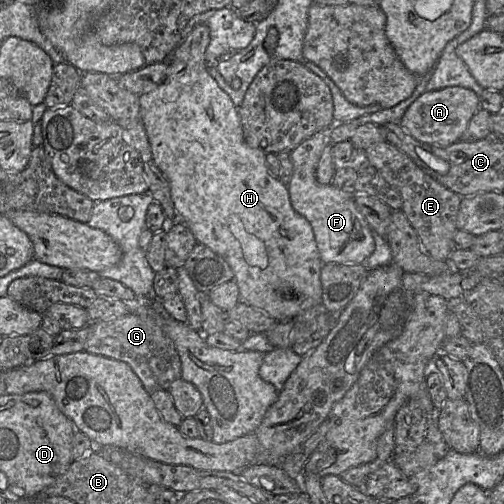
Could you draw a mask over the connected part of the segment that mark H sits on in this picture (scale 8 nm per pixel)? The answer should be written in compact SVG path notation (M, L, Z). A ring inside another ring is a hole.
M198 25L189 36L183 40L168 57L167 78L155 90L139 95L140 119L146 131L152 156L155 164L168 180L171 191L171 198L180 222L185 224L198 243L210 248L214 253L222 257L231 268L234 281L237 284L240 295L240 302L263 311L276 322L290 322L292 319L304 312L299 307L307 298L313 298L314 306L320 305L322 301L322 286L320 280L322 262L311 224L306 218L298 214L292 207L288 187L280 180L275 179L269 173L266 162L266 153L259 147L249 147L243 136L243 129L238 108L227 93L225 93L217 82L209 75L205 52L210 42L210 30L206 25ZM288 290L294 292L293 299L285 299L284 295Z

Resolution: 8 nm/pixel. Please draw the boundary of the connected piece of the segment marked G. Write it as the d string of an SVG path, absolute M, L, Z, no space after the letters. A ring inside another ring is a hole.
M127 314L113 320L91 321L87 328L88 336L84 351L127 363L150 395L157 391L169 391L173 383L181 379L178 350L151 317Z

